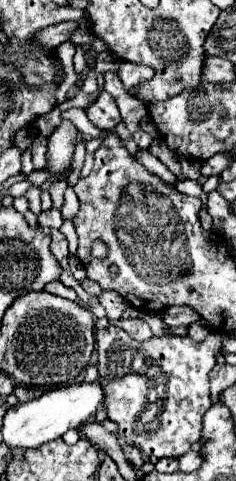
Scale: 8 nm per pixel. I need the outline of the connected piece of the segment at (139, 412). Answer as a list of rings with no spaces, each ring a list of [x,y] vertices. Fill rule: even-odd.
[[[114,326],[98,328],[96,330],[96,344],[98,344],[98,382],[104,390],[104,408],[108,420],[118,426],[118,438],[136,446],[144,456],[182,456],[190,450],[194,442],[200,440],[202,430],[202,416],[210,408],[210,386],[208,386],[208,372],[216,364],[216,356],[220,354],[220,334],[210,332],[204,342],[194,342],[188,336],[164,336],[164,338],[150,338],[148,342],[130,340],[130,336]],[[138,362],[146,362],[146,372],[136,372],[132,366]]]

